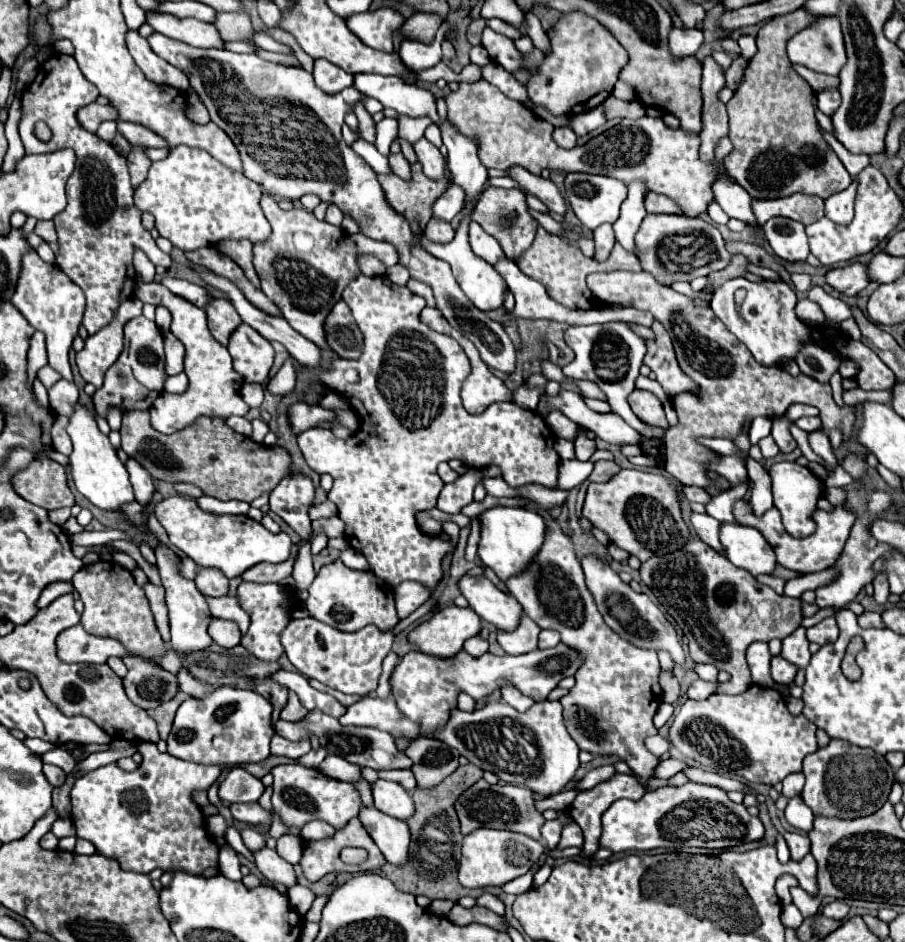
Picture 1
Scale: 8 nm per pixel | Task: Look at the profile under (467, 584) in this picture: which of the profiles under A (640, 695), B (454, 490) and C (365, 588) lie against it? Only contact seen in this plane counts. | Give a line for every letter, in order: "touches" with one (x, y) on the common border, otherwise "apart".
A: touches (517, 601)
B: apart
C: apart

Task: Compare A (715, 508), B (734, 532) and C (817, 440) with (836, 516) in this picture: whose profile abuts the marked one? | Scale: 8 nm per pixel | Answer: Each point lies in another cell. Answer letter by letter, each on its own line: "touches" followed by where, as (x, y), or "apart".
A: touches (733, 509)
B: touches (763, 536)
C: apart

